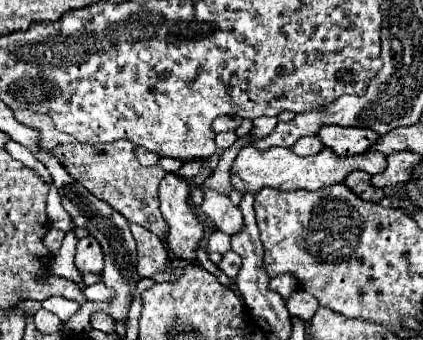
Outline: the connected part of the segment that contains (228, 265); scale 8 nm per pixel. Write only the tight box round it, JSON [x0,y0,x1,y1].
[218,250,242,278]

